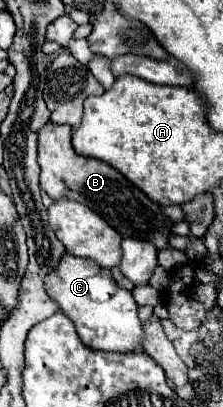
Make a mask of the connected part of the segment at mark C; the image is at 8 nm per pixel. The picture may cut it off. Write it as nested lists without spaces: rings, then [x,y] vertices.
[[[63,254],[61,264],[45,276],[47,294],[59,304],[59,308],[73,320],[85,346],[95,350],[143,350],[143,324],[137,318],[137,304],[129,290],[117,286],[111,272],[99,268],[93,260]]]

